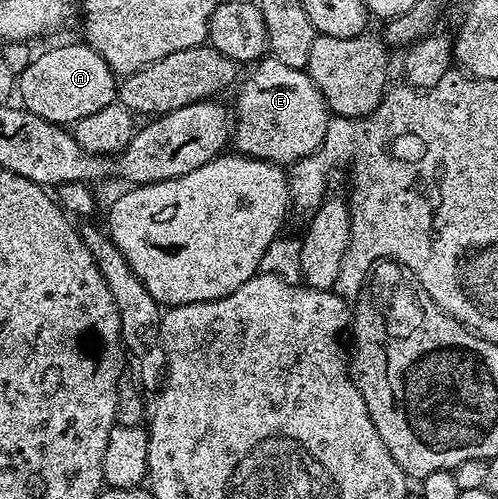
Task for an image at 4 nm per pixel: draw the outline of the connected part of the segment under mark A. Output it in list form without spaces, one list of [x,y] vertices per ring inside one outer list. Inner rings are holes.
[[[86,42],[79,43],[64,44],[46,50],[26,65],[21,74],[19,71],[16,92],[18,96],[20,94],[19,101],[28,112],[46,118],[52,124],[68,126],[86,118],[87,115],[94,114],[97,110],[102,110],[103,106],[115,103],[118,87],[115,73],[110,70],[109,64],[97,51],[94,51]]]

